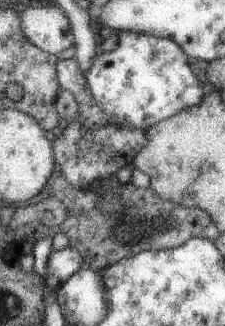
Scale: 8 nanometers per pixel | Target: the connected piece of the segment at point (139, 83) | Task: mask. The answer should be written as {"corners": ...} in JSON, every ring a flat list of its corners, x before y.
{"corners":[[127,30,119,31,118,36,118,46,112,52,99,52,86,75,89,85,93,88,93,95,96,95,97,101,101,103,112,124,125,124,132,128,147,129,157,122,173,117,184,109,199,105,203,101,203,83,195,75,190,63,191,57,183,51,180,43,169,38]]}

